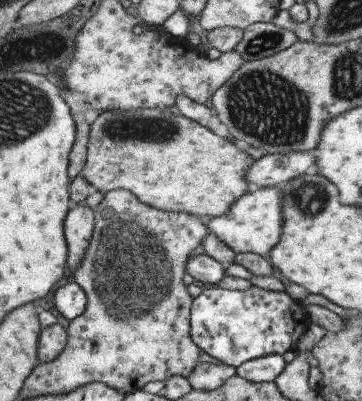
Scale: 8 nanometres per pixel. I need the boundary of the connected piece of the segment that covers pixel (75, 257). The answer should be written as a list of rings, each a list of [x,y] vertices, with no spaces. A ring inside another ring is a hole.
[[[81,203],[74,205],[63,222],[67,247],[66,274],[70,277],[83,260],[94,229],[94,211]]]

